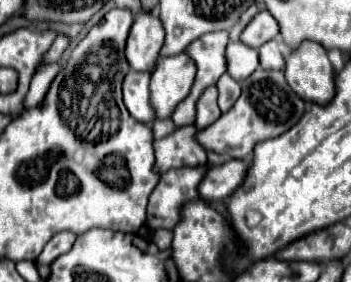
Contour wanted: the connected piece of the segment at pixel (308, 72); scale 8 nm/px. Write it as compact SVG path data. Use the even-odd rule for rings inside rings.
M303 44L299 52L291 52L285 60L285 78L301 100L315 104L331 102L335 96L335 70L323 46Z

